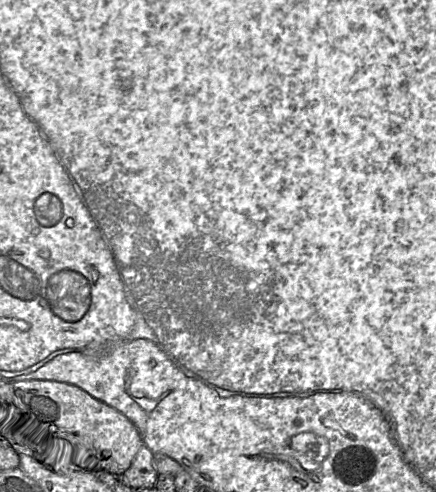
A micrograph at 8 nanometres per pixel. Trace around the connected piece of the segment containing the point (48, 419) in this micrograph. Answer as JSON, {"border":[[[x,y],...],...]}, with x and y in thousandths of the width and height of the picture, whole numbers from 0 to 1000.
{"border":[[[92,768],[23,772],[32,774],[28,823],[57,854],[133,909],[271,963],[300,943],[330,904],[321,878],[296,850],[174,783]]]}

